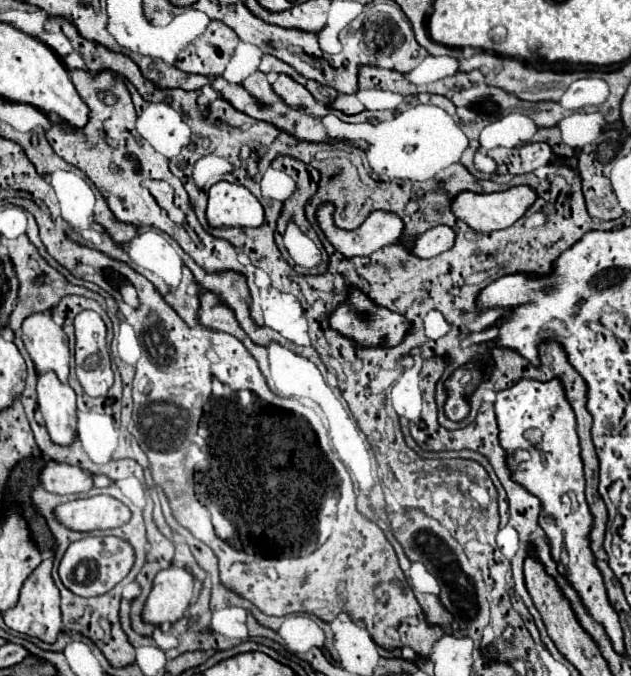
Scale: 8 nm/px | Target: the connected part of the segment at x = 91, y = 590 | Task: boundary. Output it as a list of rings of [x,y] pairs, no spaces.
[[[85,537],[69,545],[61,563],[59,577],[67,589],[81,597],[97,597],[111,591],[133,567],[133,547],[119,537]]]

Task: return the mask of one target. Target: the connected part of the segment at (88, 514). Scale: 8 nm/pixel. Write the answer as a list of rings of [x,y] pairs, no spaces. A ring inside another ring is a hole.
[[[95,495],[59,505],[55,509],[55,517],[69,529],[95,531],[125,525],[131,511],[111,495]]]

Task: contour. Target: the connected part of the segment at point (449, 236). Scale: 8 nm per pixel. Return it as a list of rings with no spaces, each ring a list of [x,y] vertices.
[[[437,225],[415,241],[415,255],[421,259],[435,257],[435,255],[447,251],[453,245],[453,241],[455,241],[453,229],[449,225]]]

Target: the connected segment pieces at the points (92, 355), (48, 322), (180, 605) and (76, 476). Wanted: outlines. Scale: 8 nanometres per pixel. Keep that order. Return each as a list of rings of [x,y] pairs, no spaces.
[[[81,311],[75,317],[75,371],[81,387],[91,397],[105,397],[113,385],[105,333],[105,323],[95,311]]]
[[[33,313],[21,325],[21,339],[37,367],[37,373],[55,371],[67,383],[69,375],[69,343],[63,327],[59,327],[51,313]]]
[[[167,567],[157,573],[147,597],[143,617],[153,625],[173,625],[193,601],[195,577],[183,567]]]
[[[49,461],[41,471],[41,487],[57,495],[87,493],[93,487],[93,475],[77,469],[75,465],[61,465],[57,461]]]

